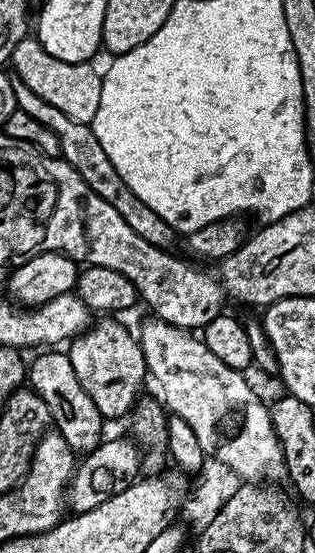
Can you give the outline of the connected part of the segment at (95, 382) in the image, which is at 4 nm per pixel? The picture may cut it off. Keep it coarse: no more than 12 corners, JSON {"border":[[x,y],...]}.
{"border":[[101,317],[67,354],[106,420],[124,420],[147,383],[138,336]]}

